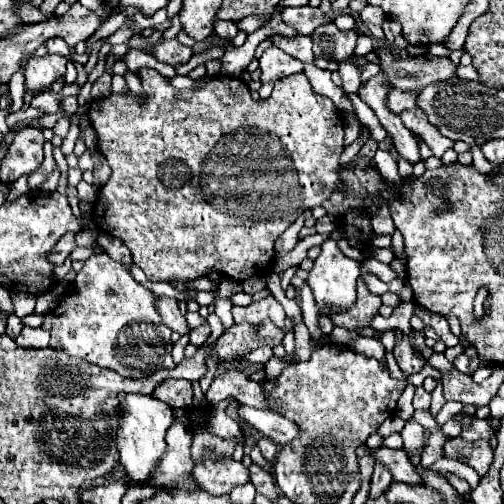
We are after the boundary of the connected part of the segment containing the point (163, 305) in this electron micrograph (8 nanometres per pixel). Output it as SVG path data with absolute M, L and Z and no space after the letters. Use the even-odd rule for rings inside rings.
M156 296L156 310L162 318L162 322L178 332L178 334L186 334L190 332L188 324L186 324L186 318L180 314L180 308L178 308L178 302L174 298L168 298L168 296Z

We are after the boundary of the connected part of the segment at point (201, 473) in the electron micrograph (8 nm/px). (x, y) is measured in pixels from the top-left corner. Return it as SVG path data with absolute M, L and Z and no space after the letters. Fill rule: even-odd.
M224 456L224 460L212 462L204 460L204 464L196 464L192 470L192 478L204 486L204 490L212 496L230 494L234 488L250 482L250 472L242 462Z

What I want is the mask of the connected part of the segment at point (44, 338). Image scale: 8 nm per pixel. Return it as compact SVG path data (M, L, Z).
M24 326L16 338L16 344L24 348L46 348L48 346L48 330L44 328L28 328Z

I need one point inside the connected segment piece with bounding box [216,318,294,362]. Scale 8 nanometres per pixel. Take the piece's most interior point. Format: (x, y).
(238, 339)

